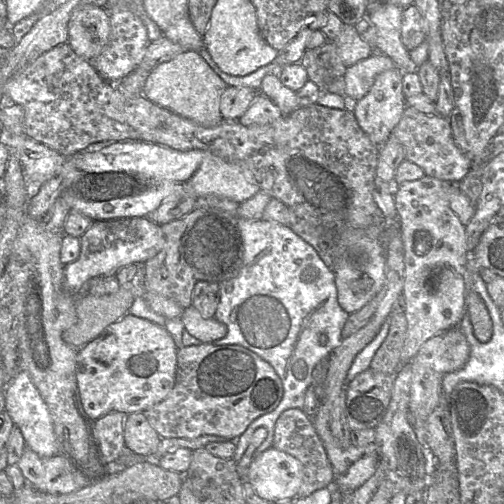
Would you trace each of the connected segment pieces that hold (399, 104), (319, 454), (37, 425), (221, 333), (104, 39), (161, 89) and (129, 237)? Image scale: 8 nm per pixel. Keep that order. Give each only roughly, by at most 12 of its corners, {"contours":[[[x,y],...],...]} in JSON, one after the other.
{"contours":[[[398,67],[379,74],[354,109],[380,149],[406,107]],[[285,410],[273,447],[302,465],[298,497],[334,483],[313,418]],[[27,371],[4,391],[26,447],[60,453],[52,418]],[[192,305],[181,316],[184,328],[202,343],[225,337],[227,326],[204,318]],[[106,8],[72,12],[68,43],[93,61],[107,45]],[[198,51],[158,65],[143,96],[212,127],[227,84]],[[148,217],[93,221],[64,266],[77,298],[165,244]]]}

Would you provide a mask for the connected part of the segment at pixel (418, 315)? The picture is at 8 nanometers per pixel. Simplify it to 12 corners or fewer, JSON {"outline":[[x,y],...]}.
{"outline":[[448,182],[393,187],[405,364],[465,314],[466,232]]}

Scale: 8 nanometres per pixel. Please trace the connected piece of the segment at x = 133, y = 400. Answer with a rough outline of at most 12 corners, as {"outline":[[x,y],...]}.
{"outline":[[129,313],[79,348],[91,420],[145,412],[174,387],[178,348]]}

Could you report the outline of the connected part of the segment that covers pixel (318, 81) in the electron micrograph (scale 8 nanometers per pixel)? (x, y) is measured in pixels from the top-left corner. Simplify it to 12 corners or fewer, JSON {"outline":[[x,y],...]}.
{"outline":[[332,41],[300,61],[321,92],[345,97],[345,73]]}

